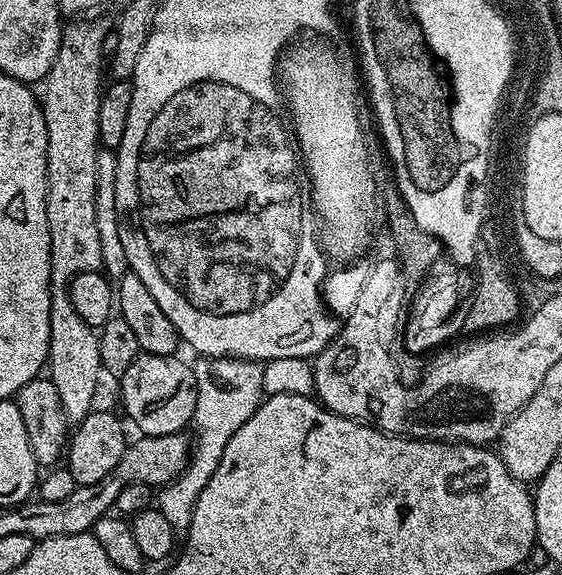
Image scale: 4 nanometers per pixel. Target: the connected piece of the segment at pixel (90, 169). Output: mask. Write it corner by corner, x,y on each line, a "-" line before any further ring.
77,18
72,22
64,25
61,33
61,45
59,46
59,54
55,54
55,62
51,66
51,70
45,75
43,87
45,93
40,93
41,109
43,110
43,118
47,126
47,178
45,179
45,205
47,206
47,222
49,223
49,237
51,238
51,262
54,269
57,269
57,275
54,274
49,279
49,293
51,294
51,338
49,339
49,358
47,361
49,379
52,381
56,390
59,392
60,402
63,404
65,416
68,417
70,423
79,423
87,413
92,411
94,407
93,400
97,392
97,382
99,374
101,375
101,359
99,358
98,333
91,327
87,326
83,318
75,311
75,306
71,303
70,283
75,277
81,273
101,272
106,267
107,257
103,246
99,242
99,222
97,221
97,153
99,151
99,102
101,101
101,93
103,91
103,83
101,84
101,55
105,52
105,24
101,20
89,20
93,18

